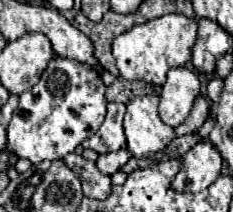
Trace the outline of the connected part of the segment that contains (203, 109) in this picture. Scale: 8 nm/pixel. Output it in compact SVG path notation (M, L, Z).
M199 96L195 100L195 106L193 106L191 114L189 114L189 120L185 124L181 124L181 126L175 128L177 136L185 136L185 134L197 132L203 126L203 122L207 120L207 116L209 116L209 102L203 96Z

